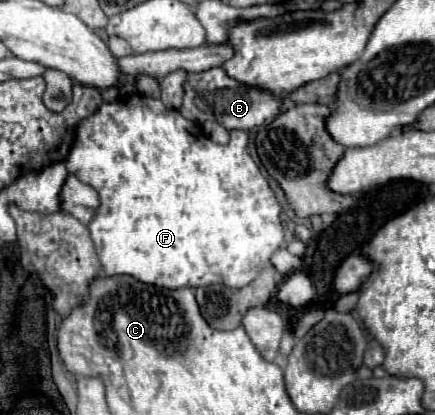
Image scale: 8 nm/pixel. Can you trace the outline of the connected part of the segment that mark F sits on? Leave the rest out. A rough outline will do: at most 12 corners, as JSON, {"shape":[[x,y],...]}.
{"shape":[[145,95],[83,119],[103,273],[249,285],[283,243],[245,131]]}

